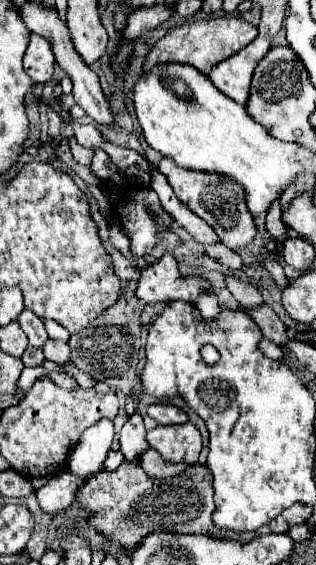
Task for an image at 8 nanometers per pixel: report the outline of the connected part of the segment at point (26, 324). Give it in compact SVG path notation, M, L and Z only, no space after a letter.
M23 310L23 312L19 314L19 320L17 320L17 322L21 324L23 332L27 334L29 344L31 344L33 348L43 348L43 344L47 342L49 336L47 336L47 330L45 330L41 318L35 316L35 314L29 312L29 310Z

